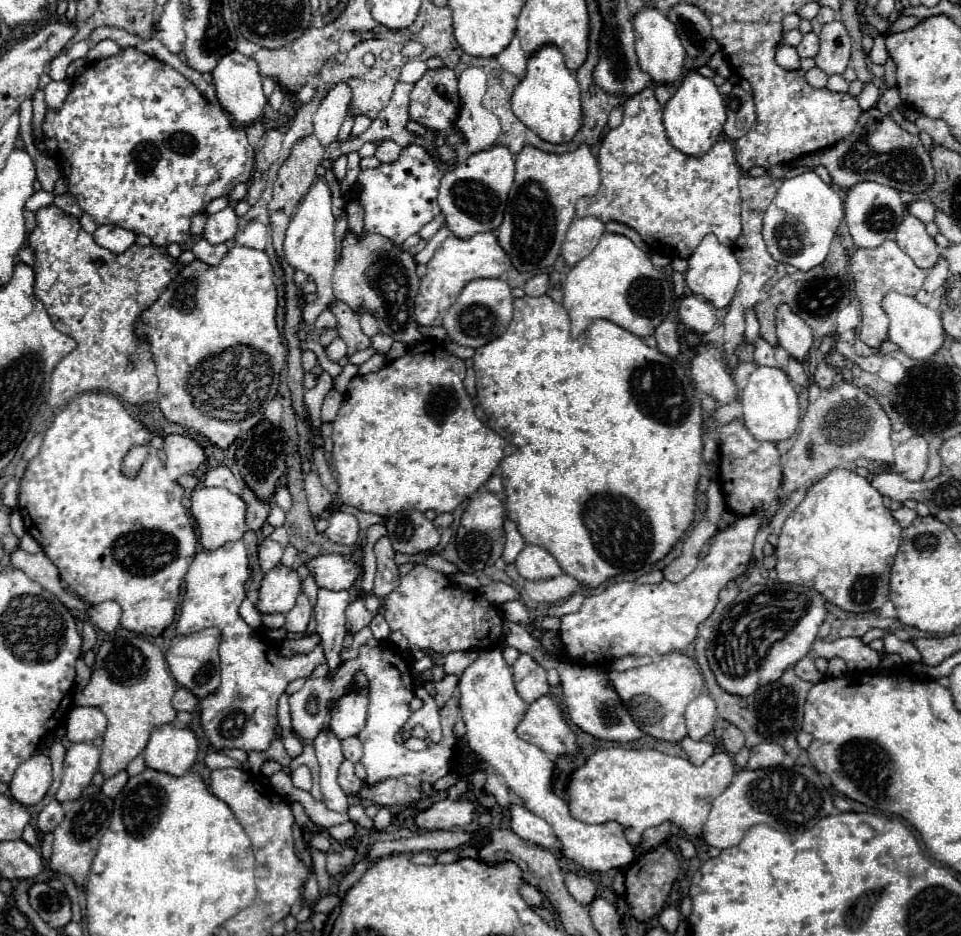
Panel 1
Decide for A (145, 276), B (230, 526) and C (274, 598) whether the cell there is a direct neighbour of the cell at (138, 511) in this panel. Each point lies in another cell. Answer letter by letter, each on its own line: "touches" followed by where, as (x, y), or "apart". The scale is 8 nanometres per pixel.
A: touches (106, 392)
B: touches (194, 525)
C: apart

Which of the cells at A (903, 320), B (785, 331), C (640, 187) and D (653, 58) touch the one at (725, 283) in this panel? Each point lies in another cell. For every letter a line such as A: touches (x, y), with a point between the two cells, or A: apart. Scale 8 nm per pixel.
A: apart
B: apart
C: touches (704, 237)
D: apart

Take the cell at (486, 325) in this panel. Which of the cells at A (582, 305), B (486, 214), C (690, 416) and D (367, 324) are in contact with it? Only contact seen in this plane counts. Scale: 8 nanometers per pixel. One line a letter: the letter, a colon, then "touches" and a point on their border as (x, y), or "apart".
A: apart
B: apart
C: touches (504, 331)
D: apart

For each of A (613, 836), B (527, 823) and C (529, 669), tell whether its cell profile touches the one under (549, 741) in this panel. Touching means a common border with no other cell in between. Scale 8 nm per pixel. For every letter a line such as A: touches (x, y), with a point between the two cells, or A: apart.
A: touches (526, 740)
B: apart
C: touches (538, 698)

